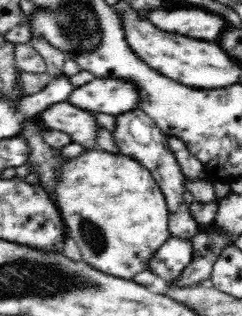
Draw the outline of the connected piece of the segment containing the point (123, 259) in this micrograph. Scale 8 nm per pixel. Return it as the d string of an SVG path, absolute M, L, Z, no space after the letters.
M92 149L67 159L58 173L51 197L58 207L66 234L79 247L82 260L102 273L132 280L136 273L147 269L154 253L170 237L166 198L150 170L130 156Z

